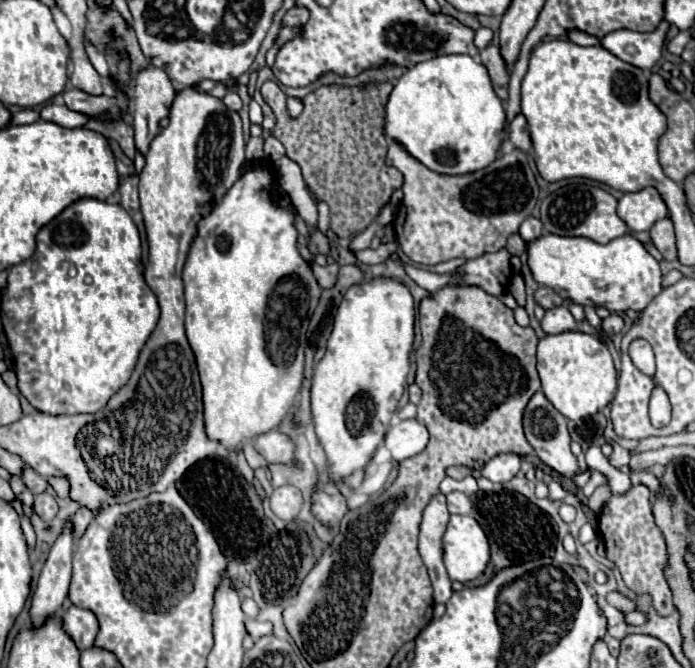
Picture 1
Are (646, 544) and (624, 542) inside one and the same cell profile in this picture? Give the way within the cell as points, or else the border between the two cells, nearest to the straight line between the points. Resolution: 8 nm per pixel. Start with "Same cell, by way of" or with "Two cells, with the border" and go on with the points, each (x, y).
Same cell, by way of (635, 543)

